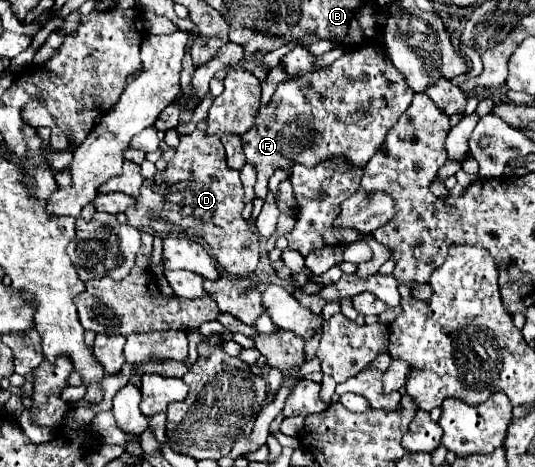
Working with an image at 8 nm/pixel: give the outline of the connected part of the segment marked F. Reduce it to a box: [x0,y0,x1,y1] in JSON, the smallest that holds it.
[242,46,414,198]

